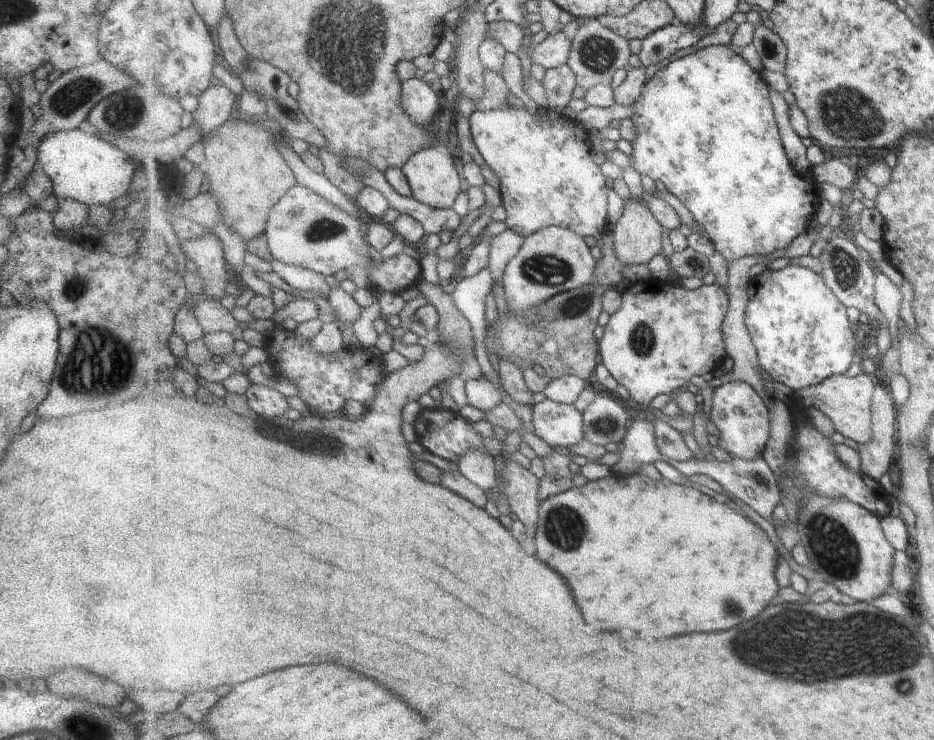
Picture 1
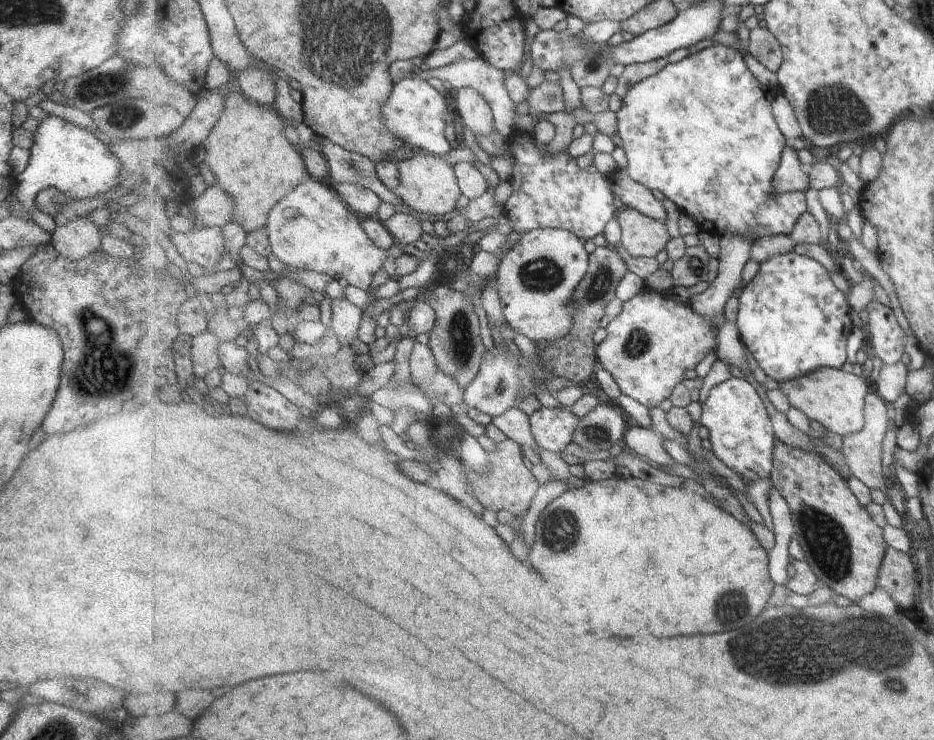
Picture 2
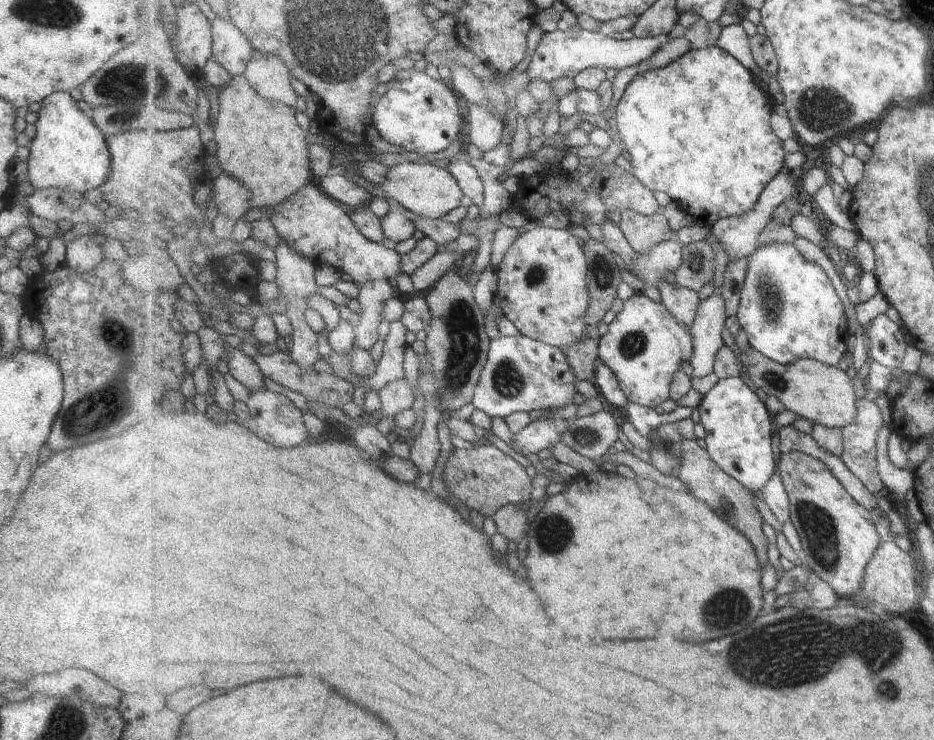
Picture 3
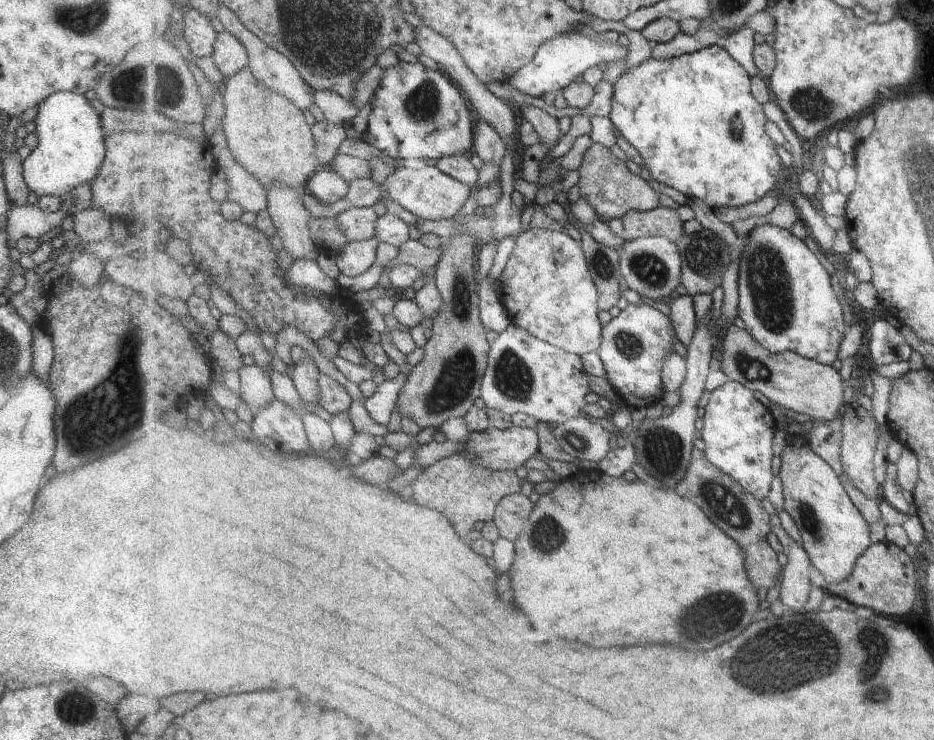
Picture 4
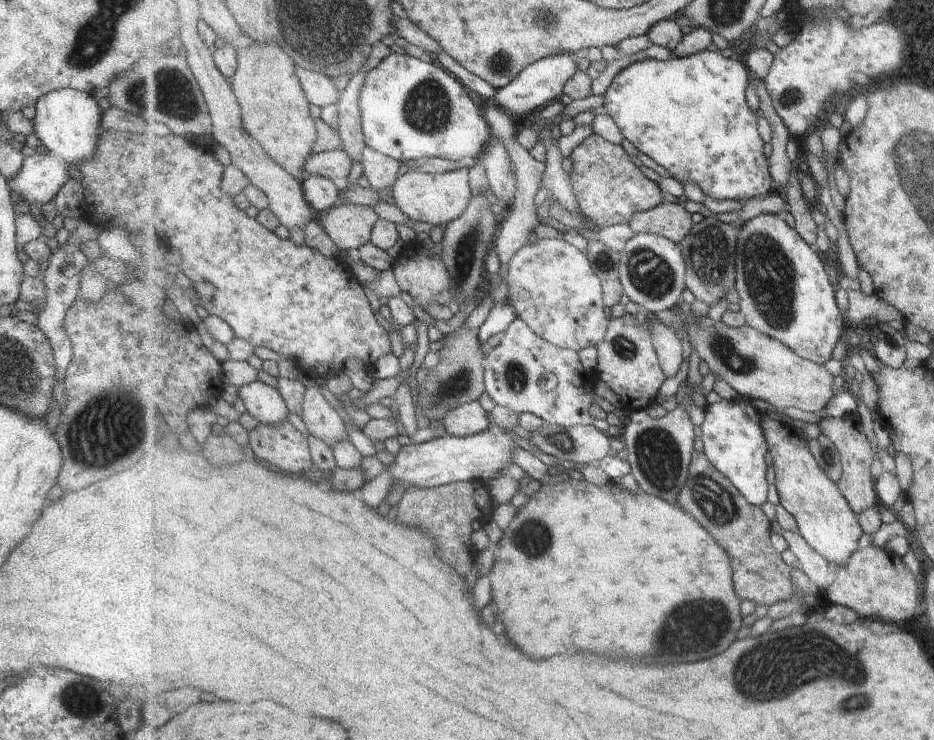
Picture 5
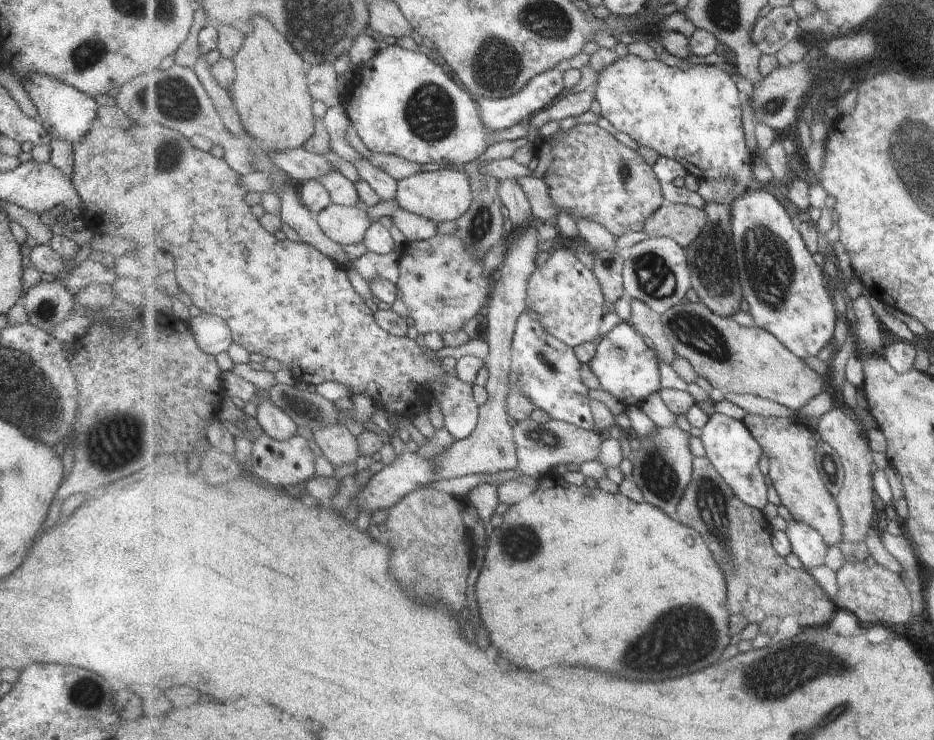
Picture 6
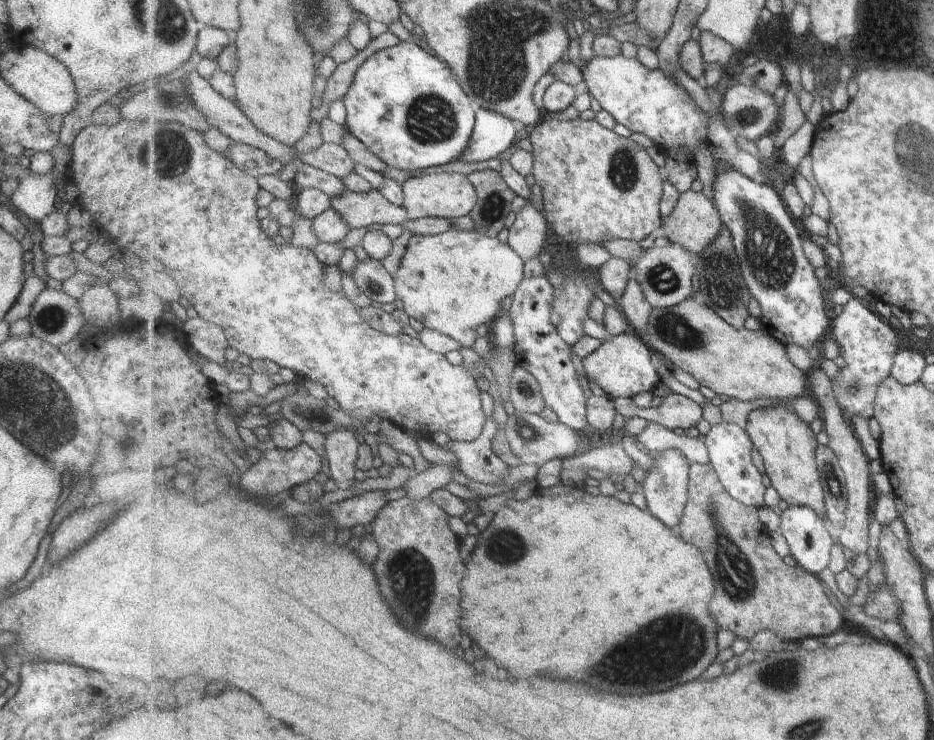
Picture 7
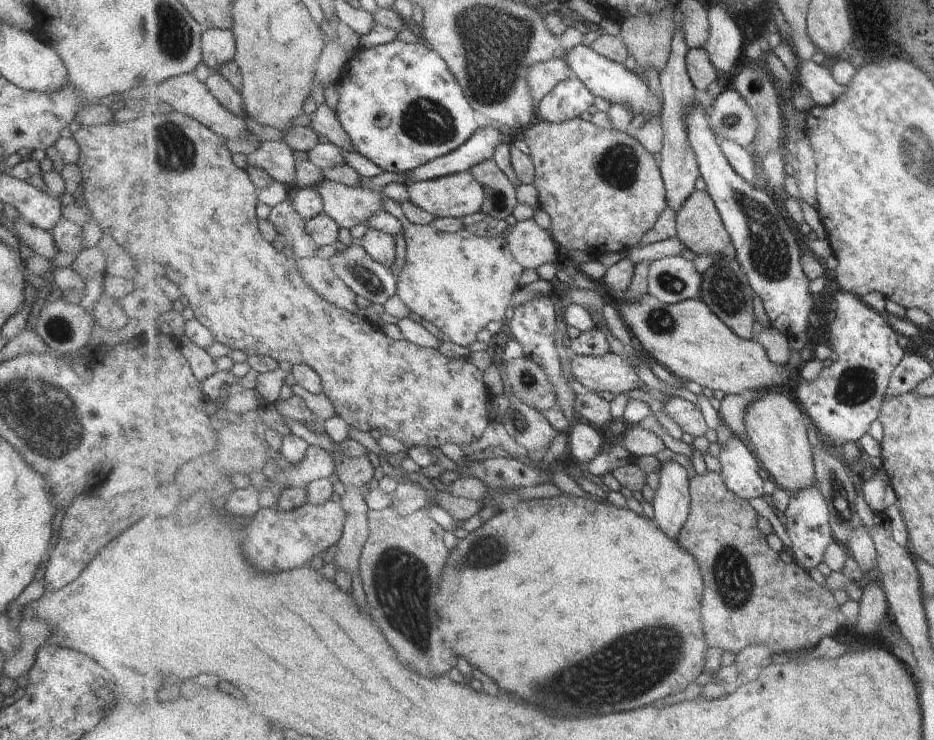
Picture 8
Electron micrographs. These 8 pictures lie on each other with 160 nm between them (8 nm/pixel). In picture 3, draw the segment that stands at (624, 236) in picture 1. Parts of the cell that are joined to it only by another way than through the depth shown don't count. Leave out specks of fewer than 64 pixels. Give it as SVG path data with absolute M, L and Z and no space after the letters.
M626 209L621 215L618 227L639 254L651 252L662 242L678 240L677 233L669 228L669 222L661 212L648 217Z

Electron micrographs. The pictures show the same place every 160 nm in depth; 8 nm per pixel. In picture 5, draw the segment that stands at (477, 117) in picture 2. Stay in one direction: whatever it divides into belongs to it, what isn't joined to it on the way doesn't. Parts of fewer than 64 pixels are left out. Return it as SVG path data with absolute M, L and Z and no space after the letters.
M493 137L488 150L481 156L480 162L486 168L490 188L502 206L512 206L516 199L517 179L515 171L511 172L511 159L506 144Z

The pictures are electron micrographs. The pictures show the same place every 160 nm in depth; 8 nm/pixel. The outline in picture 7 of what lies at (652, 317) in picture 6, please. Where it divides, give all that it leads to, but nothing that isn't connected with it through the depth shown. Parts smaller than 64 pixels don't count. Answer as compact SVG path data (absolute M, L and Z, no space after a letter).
M635 266L630 274L630 282L625 295L619 300L622 313L627 317L633 331L646 330L652 314L652 305L647 301L641 284L636 280L637 270Z

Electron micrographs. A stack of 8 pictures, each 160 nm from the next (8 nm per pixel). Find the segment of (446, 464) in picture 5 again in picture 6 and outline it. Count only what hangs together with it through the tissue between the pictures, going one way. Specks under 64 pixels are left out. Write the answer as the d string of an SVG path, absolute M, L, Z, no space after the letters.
M405 450L391 465L387 465L371 477L357 496L357 508L369 512L385 510L385 508L390 509L392 506L399 504L403 498L407 498L409 494L417 492L419 488L424 489L426 485L431 484L434 480L436 480L434 459L424 459L418 453L410 453Z

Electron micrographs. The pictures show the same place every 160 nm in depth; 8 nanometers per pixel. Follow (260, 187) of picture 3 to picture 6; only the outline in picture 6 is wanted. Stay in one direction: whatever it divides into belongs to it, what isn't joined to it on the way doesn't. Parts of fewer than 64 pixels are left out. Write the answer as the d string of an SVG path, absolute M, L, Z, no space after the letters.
M256 14L252 18L253 34L246 36L243 50L235 56L237 82L232 97L239 106L247 130L276 151L303 147L315 134L313 95L309 90L308 67L295 52L289 40L271 24L268 18Z

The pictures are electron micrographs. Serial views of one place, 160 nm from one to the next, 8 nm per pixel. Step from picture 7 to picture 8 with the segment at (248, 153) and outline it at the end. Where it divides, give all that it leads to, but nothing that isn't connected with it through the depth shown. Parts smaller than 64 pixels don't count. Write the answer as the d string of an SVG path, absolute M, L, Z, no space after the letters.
M285 141L263 142L254 153L247 155L247 160L249 165L263 168L275 181L297 187L296 161L293 158L293 150Z

